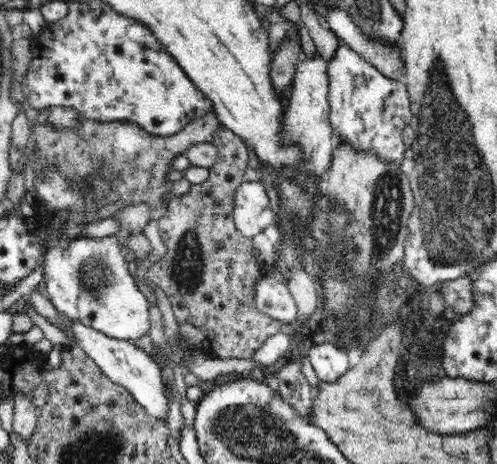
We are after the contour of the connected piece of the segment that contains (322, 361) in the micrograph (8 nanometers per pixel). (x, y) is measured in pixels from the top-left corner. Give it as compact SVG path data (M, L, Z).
M308 342L305 352L321 382L337 383L337 380L349 369L347 352L331 343Z

